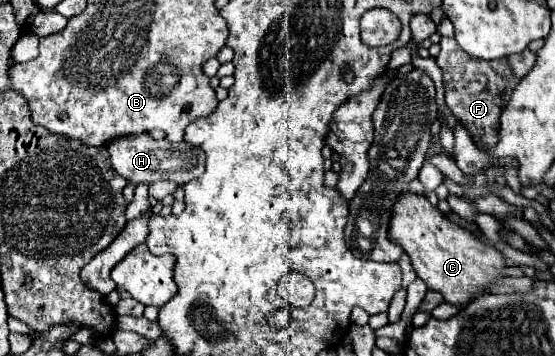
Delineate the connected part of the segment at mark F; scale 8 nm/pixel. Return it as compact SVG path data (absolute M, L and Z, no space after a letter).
M453 37L441 39L441 53L435 61L443 71L445 103L455 115L455 119L469 131L477 147L487 151L489 147L497 145L497 127L501 111L505 103L509 103L509 95L513 93L513 87L517 87L519 79L523 79L531 71L535 59L537 55L525 49L519 55L509 55L495 61L481 61L469 57Z

